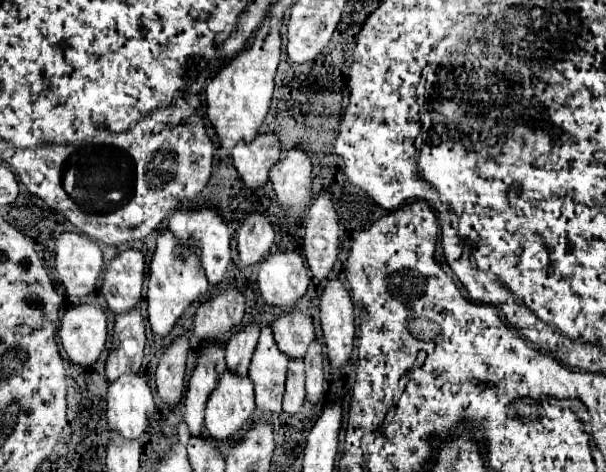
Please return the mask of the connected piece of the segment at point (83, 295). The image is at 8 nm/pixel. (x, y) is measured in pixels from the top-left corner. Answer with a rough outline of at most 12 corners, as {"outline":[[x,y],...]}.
{"outline":[[79,233],[55,241],[55,269],[71,301],[89,301],[103,269]]}

